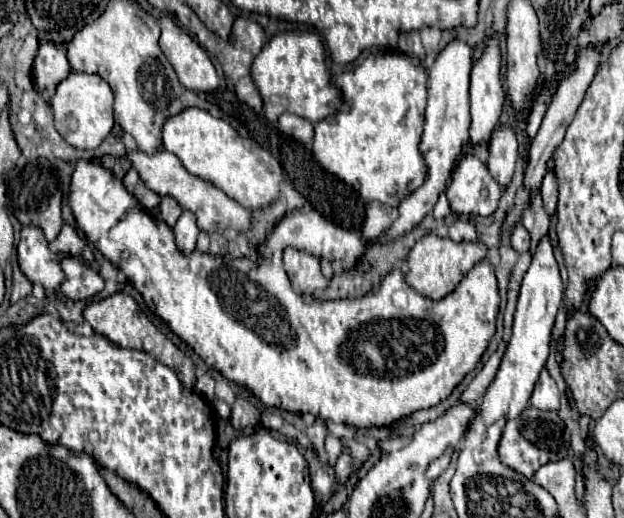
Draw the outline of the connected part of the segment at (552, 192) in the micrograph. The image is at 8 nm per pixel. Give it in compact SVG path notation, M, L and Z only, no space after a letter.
M548 171L544 175L544 181L542 181L542 199L544 199L544 209L548 215L554 215L556 213L556 203L558 203L558 185L556 185L556 177L552 171Z

